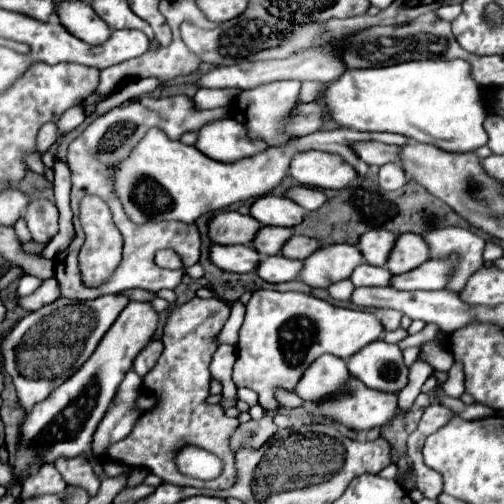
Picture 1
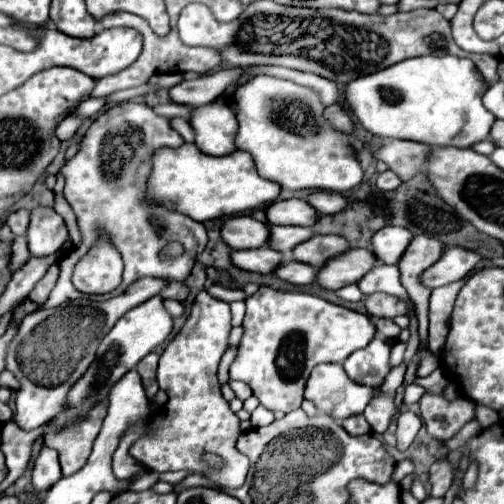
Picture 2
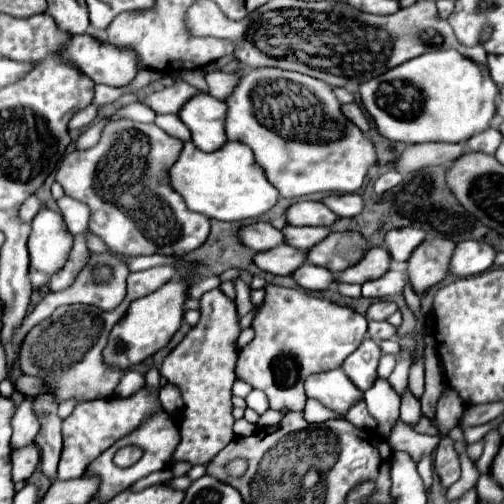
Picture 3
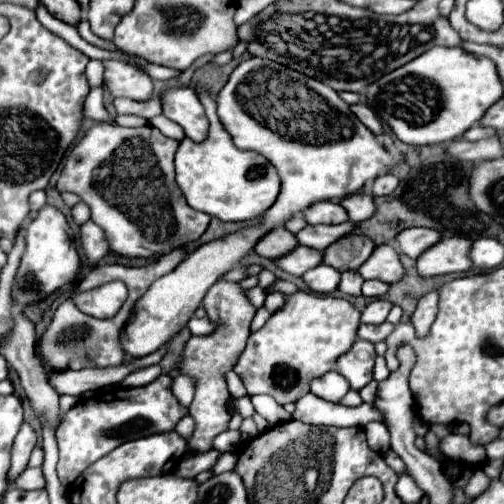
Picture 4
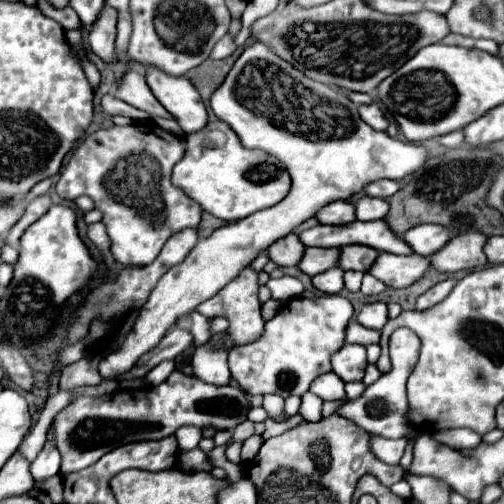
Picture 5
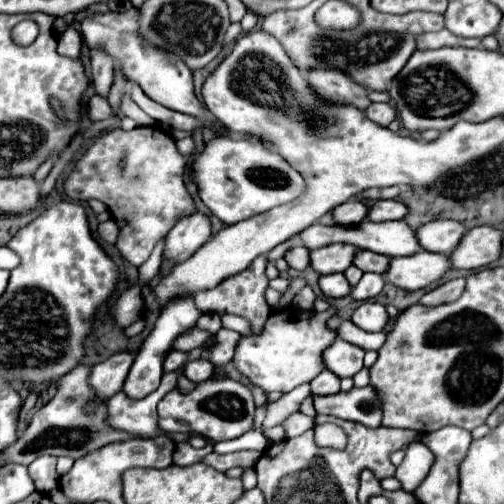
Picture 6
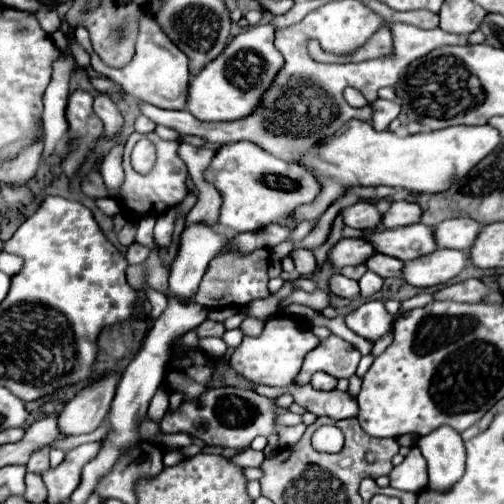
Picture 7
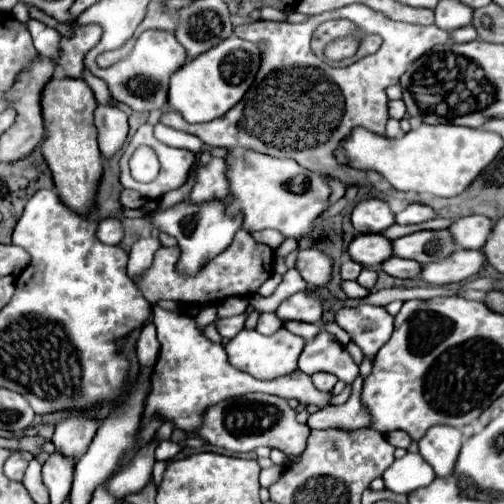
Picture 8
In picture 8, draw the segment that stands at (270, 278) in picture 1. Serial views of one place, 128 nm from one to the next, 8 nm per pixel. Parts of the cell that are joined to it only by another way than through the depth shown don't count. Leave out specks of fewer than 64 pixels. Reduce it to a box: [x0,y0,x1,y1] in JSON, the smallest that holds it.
[342,282,370,300]

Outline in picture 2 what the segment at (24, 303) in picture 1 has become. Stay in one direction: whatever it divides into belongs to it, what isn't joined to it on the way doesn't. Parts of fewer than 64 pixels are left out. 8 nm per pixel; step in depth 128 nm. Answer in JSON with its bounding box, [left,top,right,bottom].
[32,260,60,304]

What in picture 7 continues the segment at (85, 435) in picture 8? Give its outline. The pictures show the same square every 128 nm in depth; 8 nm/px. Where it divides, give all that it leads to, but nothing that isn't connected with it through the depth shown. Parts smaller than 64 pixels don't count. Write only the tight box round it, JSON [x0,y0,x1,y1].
[58,374,118,436]

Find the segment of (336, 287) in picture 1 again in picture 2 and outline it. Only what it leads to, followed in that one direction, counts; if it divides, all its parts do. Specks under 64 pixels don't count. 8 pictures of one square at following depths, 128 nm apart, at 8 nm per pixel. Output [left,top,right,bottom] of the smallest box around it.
[336,284,362,302]

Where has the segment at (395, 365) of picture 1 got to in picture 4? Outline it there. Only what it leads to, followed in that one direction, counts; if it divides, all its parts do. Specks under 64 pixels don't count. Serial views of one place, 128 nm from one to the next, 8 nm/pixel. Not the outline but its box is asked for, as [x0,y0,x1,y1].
[336,340,374,390]

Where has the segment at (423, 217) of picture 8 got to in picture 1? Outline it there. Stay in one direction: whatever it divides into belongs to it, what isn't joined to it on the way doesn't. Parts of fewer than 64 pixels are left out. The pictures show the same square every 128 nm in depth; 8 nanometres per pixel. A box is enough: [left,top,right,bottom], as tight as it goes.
[286,186,328,212]

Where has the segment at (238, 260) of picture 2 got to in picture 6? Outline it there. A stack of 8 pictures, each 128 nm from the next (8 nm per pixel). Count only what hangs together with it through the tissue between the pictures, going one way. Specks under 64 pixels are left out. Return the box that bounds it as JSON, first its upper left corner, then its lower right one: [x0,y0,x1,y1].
[310,242,358,274]

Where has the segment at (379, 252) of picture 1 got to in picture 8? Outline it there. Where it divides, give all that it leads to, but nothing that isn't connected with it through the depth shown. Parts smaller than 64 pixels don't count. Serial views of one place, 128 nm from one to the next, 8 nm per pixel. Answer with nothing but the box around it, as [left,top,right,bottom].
[450,216,494,250]

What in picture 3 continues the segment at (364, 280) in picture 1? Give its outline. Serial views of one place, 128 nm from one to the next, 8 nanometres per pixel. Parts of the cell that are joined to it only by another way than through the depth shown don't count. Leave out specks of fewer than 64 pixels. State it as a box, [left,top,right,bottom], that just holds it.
[362,270,422,426]

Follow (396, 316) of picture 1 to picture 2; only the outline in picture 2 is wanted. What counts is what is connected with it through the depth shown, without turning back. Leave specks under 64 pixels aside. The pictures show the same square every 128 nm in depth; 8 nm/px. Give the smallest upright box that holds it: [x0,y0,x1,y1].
[374,318,400,340]

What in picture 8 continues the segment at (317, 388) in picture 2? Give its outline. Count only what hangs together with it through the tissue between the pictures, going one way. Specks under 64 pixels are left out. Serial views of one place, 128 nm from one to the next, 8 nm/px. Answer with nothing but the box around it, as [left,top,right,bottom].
[312,372,338,392]

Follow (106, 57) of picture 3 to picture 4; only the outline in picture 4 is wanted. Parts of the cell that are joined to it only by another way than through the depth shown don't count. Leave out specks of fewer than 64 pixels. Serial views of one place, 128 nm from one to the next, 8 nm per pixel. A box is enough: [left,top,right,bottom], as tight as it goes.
[104,62,152,100]

